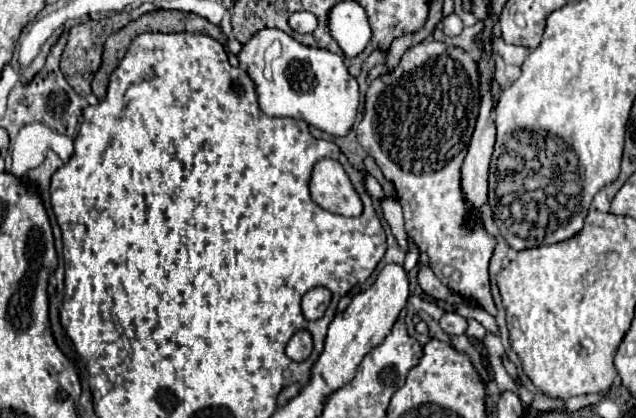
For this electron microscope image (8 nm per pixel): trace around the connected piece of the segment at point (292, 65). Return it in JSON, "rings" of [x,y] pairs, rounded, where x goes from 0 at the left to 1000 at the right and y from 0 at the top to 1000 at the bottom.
{"rings":[[[414,67],[382,105],[373,139],[398,191],[407,258],[420,278],[470,282],[524,325],[542,325],[552,311],[564,254],[564,206],[533,129],[476,110],[439,67]]]}

